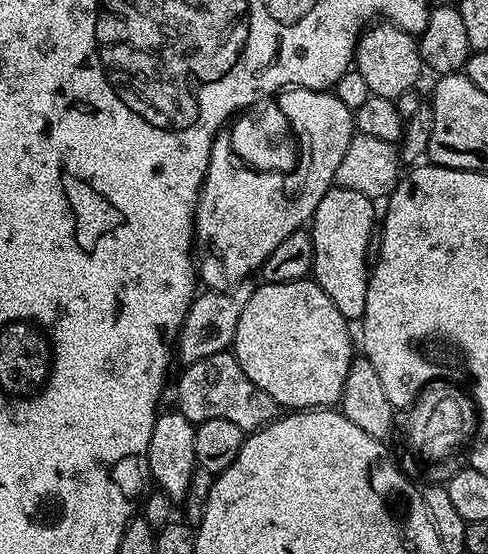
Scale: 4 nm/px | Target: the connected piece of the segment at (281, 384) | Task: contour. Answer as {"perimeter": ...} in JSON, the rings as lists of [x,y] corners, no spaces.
{"perimeter":[[[314,280],[259,284],[252,289],[249,304],[245,304],[245,312],[241,312],[241,320],[237,320],[233,353],[249,381],[257,384],[261,392],[269,392],[280,407],[291,412],[331,408],[342,399],[357,354],[357,350],[351,347],[351,330],[347,326],[350,326],[349,319],[337,312],[333,300],[325,296]]]}

